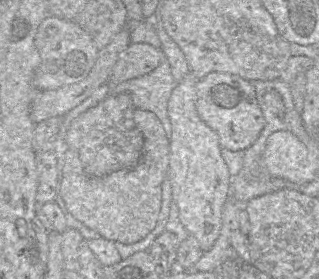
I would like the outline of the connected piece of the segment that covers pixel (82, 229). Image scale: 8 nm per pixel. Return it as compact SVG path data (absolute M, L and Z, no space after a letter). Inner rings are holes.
M163 57L160 64L154 70L152 70L151 72L141 77L130 79L122 83L107 82L103 84L97 90L95 90L87 99L85 99L81 104L79 104L78 106L76 106L75 108L73 108L72 110L70 110L63 116L63 121L55 141L55 148L53 150L57 157L57 170L58 170L54 201L59 205L60 209L62 210L65 216L66 226L68 228L73 228L78 230L80 234L85 238L85 240L97 239L97 238L100 238L101 236L97 232L89 229L83 223L76 220L71 215L71 213L67 210L65 202L61 197L61 180L62 180L62 169L64 166L64 156L65 156L65 152L69 149L69 146L66 143L65 137L71 122L80 114L96 106L99 102L101 102L105 98L109 96L115 96L118 94L127 93L130 95L135 109L153 112L158 117L159 121L161 122L165 130L167 137L170 138L172 127L171 127L169 116L168 116L167 107L168 107L168 101L171 96L171 93L173 89L175 88L175 86L177 85L177 83L178 82L172 76L171 68L167 58Z

